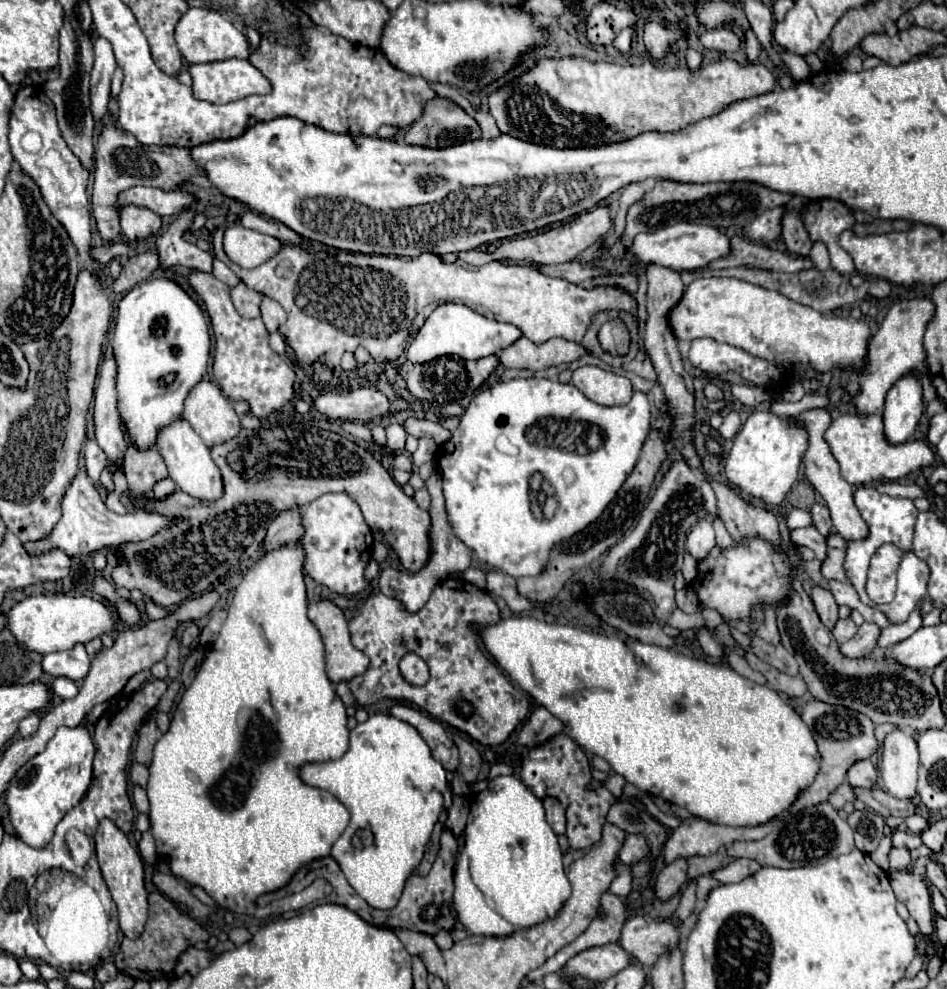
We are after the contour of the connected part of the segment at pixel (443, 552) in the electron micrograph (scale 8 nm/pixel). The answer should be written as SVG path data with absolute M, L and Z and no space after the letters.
M435 472L425 482L425 486L427 486L427 490L431 494L431 508L429 508L429 516L431 516L431 526L429 526L431 554L429 554L429 560L415 574L413 572L405 572L405 570L385 568L385 570L381 570L379 580L377 580L379 590L383 594L387 594L387 596L397 596L397 600L401 600L405 604L405 608L409 608L409 612L421 610L427 604L433 588L441 580L449 578L455 572L463 572L463 570L467 570L471 566L471 550L461 540L457 540L457 536L453 536L453 530L449 528L449 522L445 520L445 498L443 498L443 492L441 492L441 476Z

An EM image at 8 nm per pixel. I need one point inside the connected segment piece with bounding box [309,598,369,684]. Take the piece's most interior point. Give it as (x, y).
(343, 661)

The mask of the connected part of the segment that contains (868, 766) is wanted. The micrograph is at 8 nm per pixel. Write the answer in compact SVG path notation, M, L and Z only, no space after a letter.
M859 760L855 762L847 772L847 782L851 786L861 788L873 788L877 780L877 768L871 764L871 760Z

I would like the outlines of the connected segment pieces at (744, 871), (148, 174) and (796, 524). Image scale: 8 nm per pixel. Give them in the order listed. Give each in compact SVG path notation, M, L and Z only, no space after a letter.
M735 858L731 860L731 864L727 866L721 866L717 872L719 872L719 882L727 884L727 882L737 882L737 880L743 880L745 876L757 872L759 864L751 858Z
M105 126L99 136L99 144L95 150L95 180L93 180L93 216L97 220L97 228L103 240L115 240L121 232L119 228L119 206L117 198L123 190L131 186L157 186L165 190L177 188L191 174L203 174L199 166L191 160L187 148L171 148L171 146L145 146L129 132L117 126Z
M795 508L793 514L787 516L787 528L793 530L793 528L805 528L805 526L811 526L811 514L807 510Z

